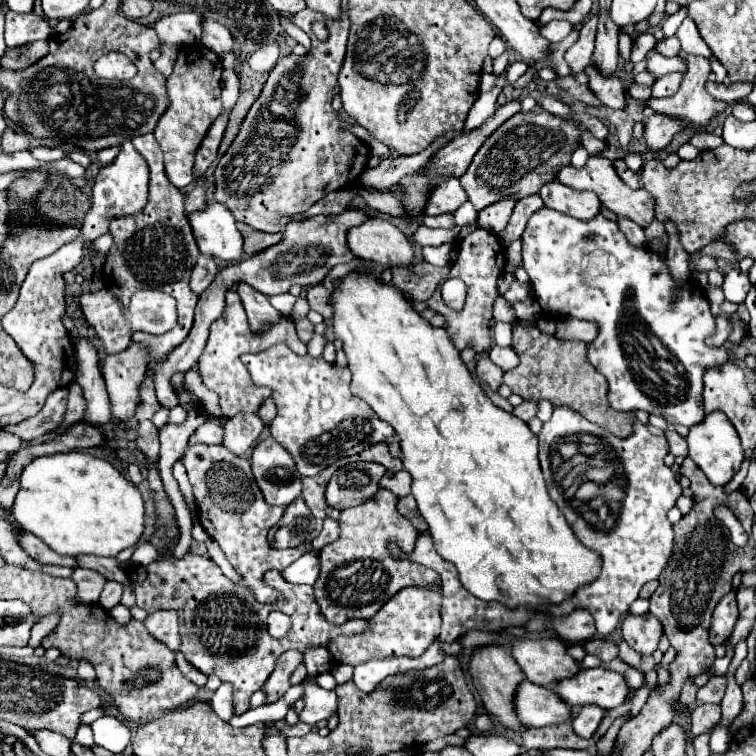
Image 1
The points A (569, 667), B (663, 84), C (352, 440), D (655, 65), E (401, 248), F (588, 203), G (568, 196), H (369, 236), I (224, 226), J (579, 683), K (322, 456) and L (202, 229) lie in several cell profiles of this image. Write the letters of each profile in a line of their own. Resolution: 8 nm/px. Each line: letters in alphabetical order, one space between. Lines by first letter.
A
B
C K
D
E H
F G
I L
J

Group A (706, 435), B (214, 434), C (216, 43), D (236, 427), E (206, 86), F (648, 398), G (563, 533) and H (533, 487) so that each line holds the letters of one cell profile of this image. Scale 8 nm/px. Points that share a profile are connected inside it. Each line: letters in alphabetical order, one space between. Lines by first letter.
A
B
C
D
E
F
G H

